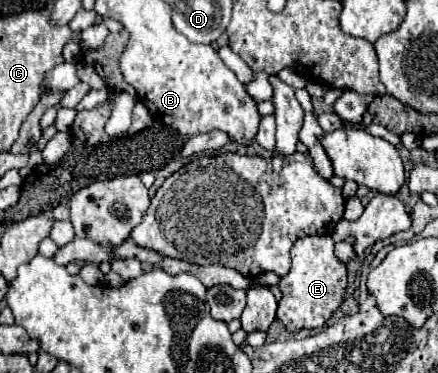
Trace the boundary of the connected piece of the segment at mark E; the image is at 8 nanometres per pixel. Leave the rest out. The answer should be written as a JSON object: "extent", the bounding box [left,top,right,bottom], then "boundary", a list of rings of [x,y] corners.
{"extent":[276,235,348,331],"boundary":[[[330,235],[302,237],[292,245],[292,265],[290,273],[280,277],[282,299],[278,303],[276,319],[288,331],[316,329],[324,327],[334,311],[340,309],[348,285],[346,265],[334,255],[334,241]]]}

